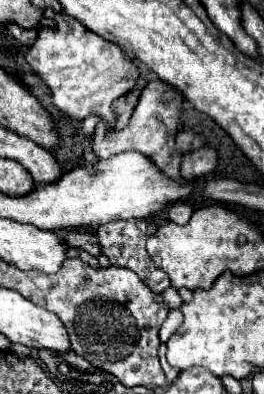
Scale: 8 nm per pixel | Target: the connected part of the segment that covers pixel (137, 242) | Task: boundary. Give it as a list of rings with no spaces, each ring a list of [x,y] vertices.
[[[130,219],[130,221],[112,221],[112,223],[106,223],[106,225],[100,225],[96,229],[96,237],[100,239],[102,253],[110,259],[112,265],[132,269],[152,291],[162,293],[170,287],[170,279],[164,271],[160,271],[152,263],[152,259],[146,251],[146,239],[152,235],[152,231],[154,231],[154,227],[152,227],[150,219]]]

